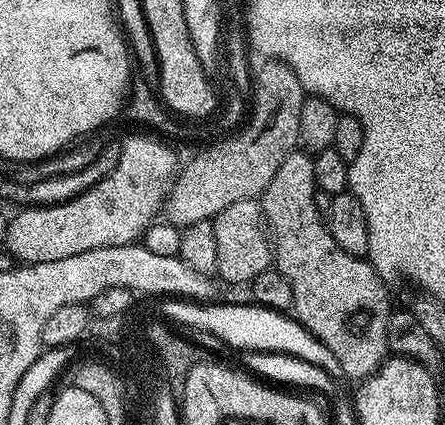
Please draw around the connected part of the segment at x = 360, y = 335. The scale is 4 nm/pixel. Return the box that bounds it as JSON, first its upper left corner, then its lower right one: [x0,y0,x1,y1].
[258,148,394,380]

